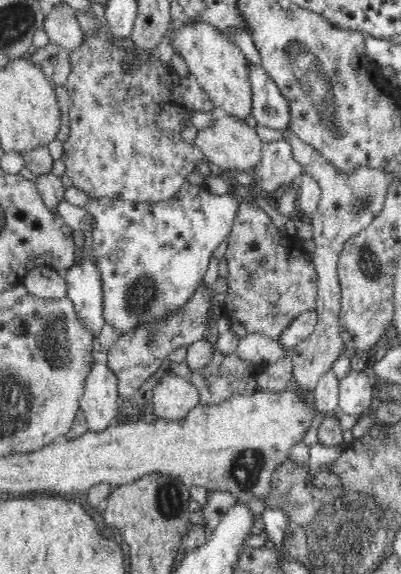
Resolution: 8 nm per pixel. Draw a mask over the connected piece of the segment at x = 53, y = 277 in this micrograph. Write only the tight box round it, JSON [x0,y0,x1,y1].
[23,265,67,299]

